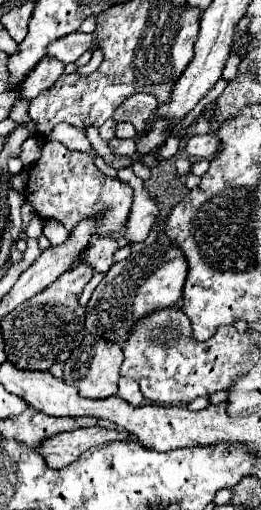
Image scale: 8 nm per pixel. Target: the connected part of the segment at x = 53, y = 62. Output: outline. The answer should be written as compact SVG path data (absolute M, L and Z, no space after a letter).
M52 55L44 57L38 63L38 67L22 83L20 97L26 101L32 101L34 97L38 97L38 93L50 89L58 81L58 77L64 73L64 67L66 67L66 63L62 63L60 59L56 59Z

